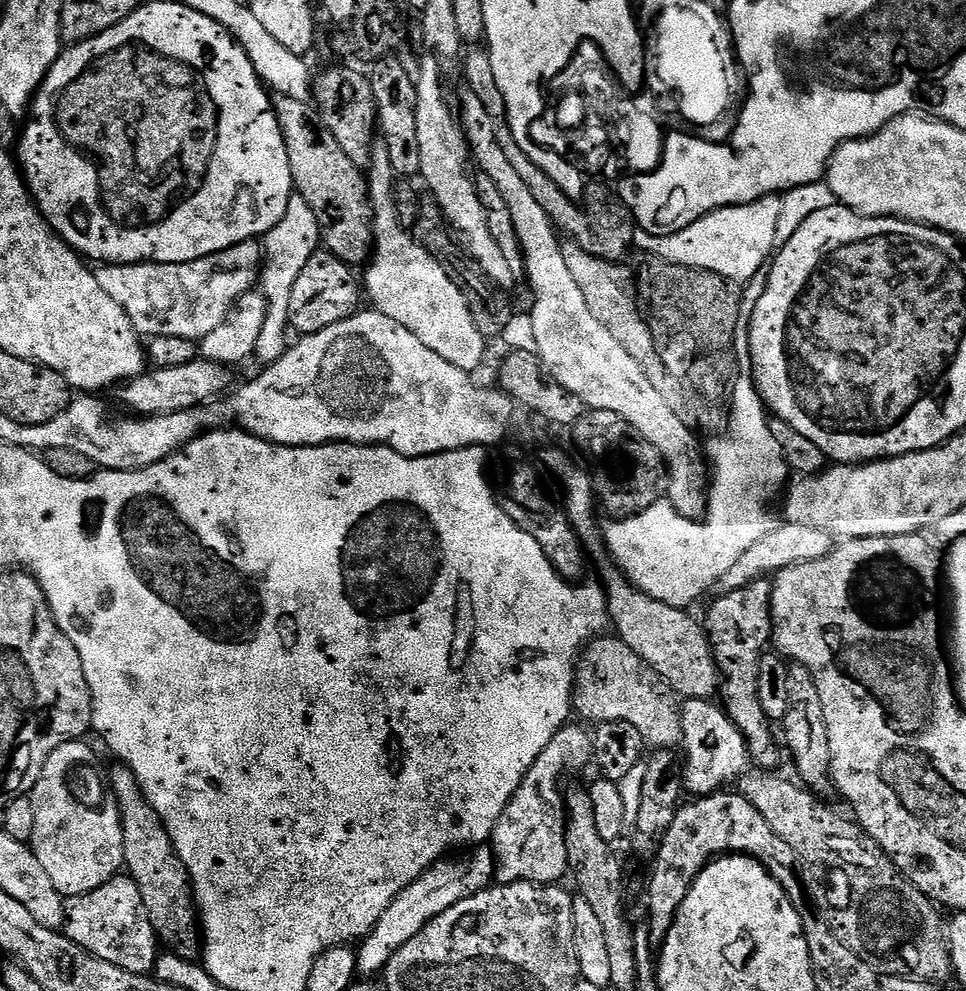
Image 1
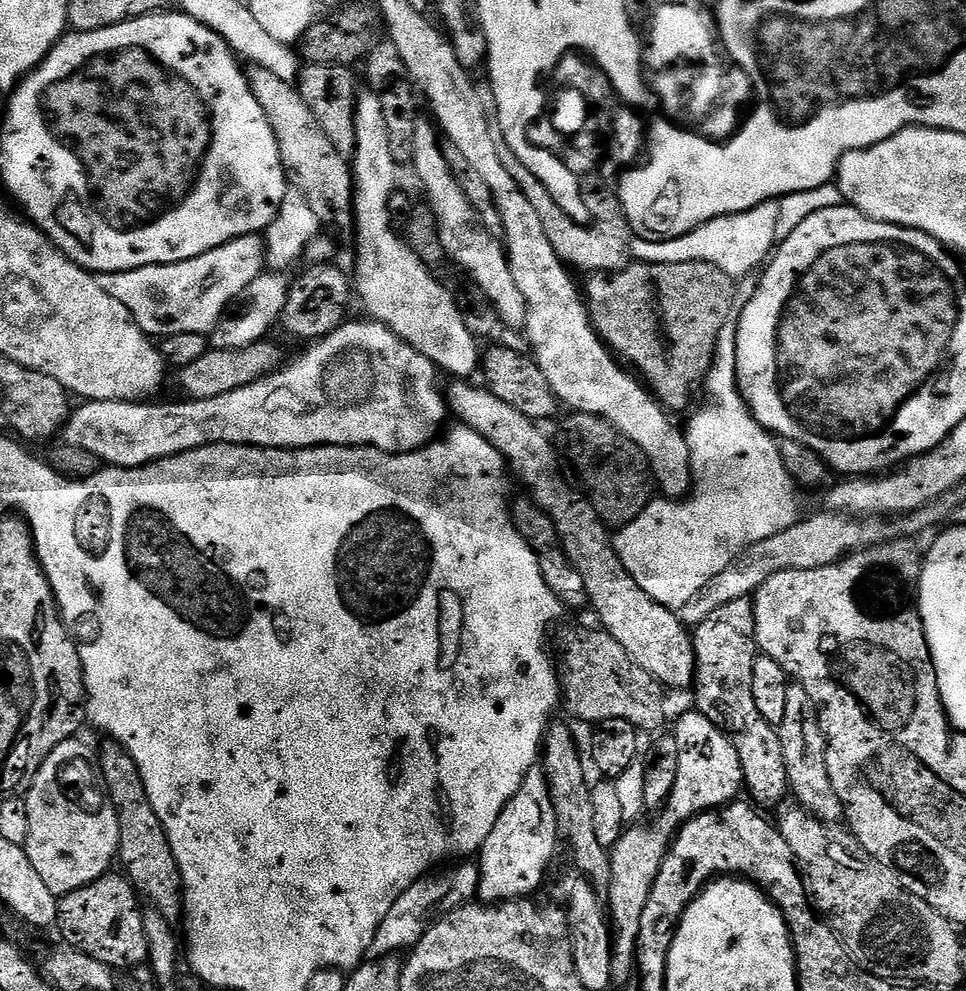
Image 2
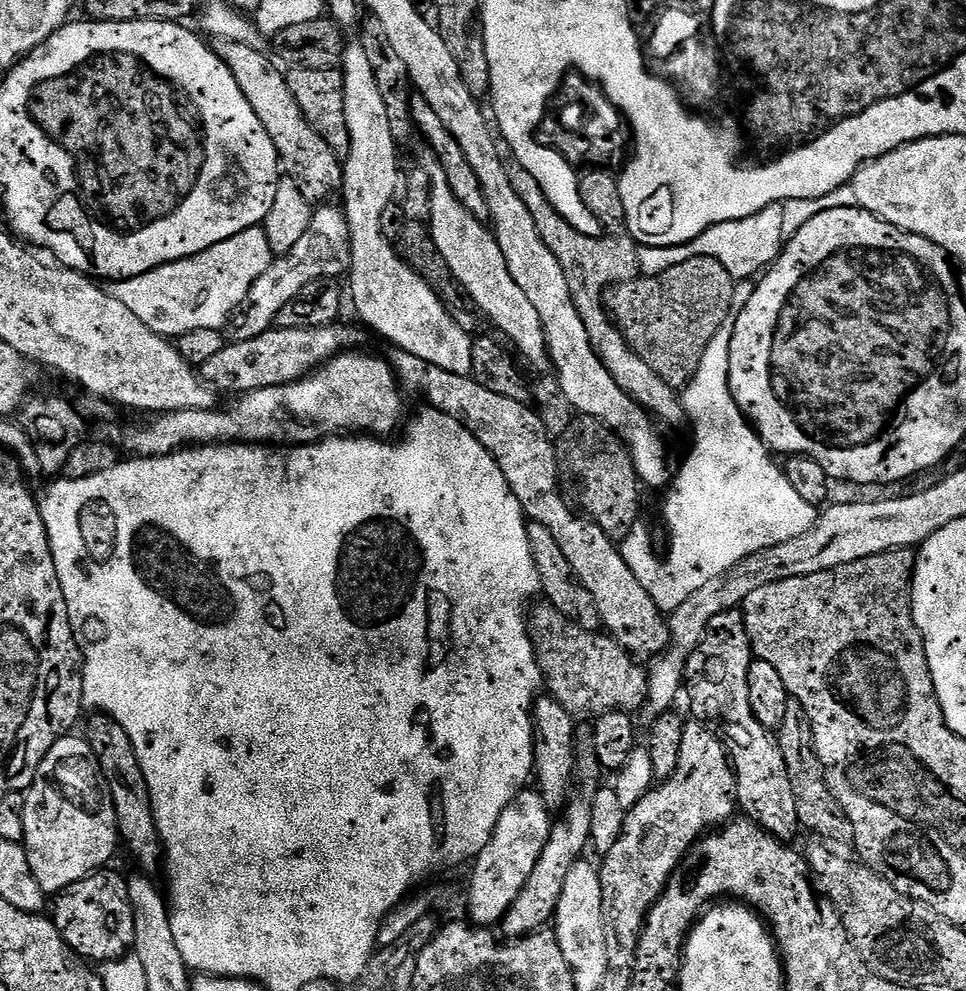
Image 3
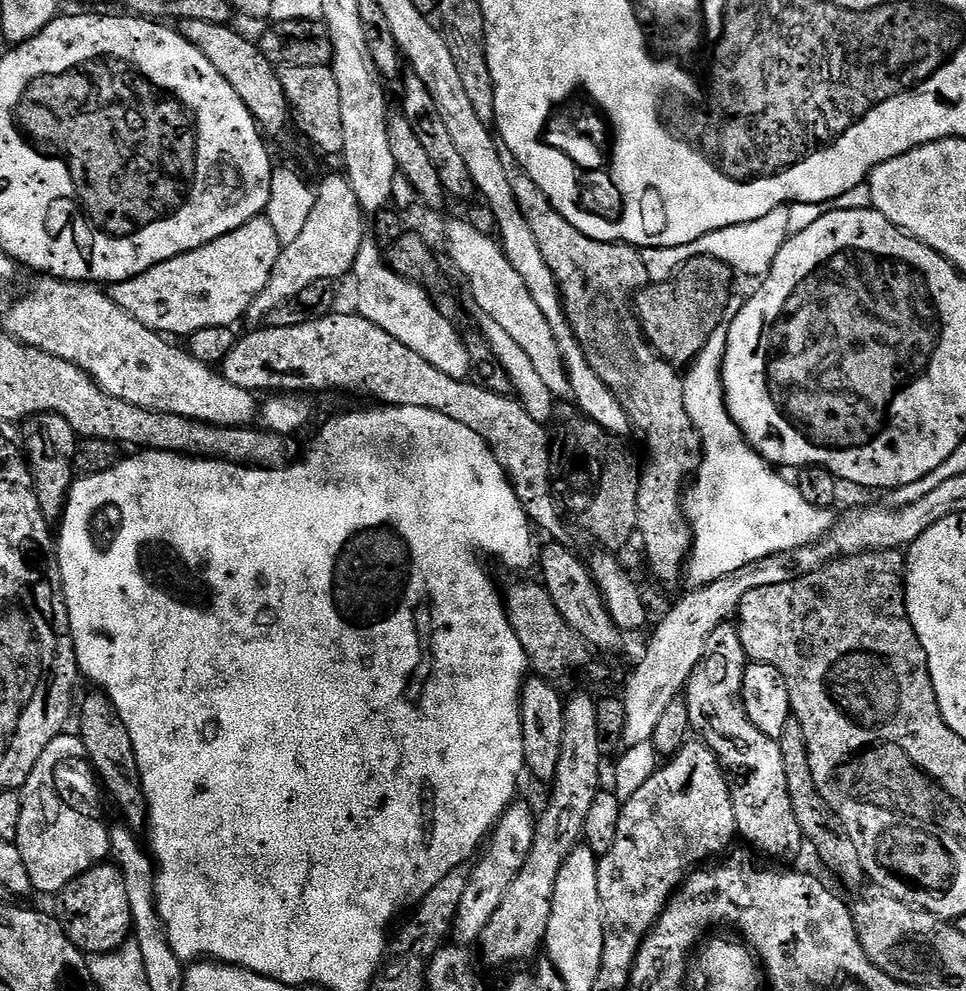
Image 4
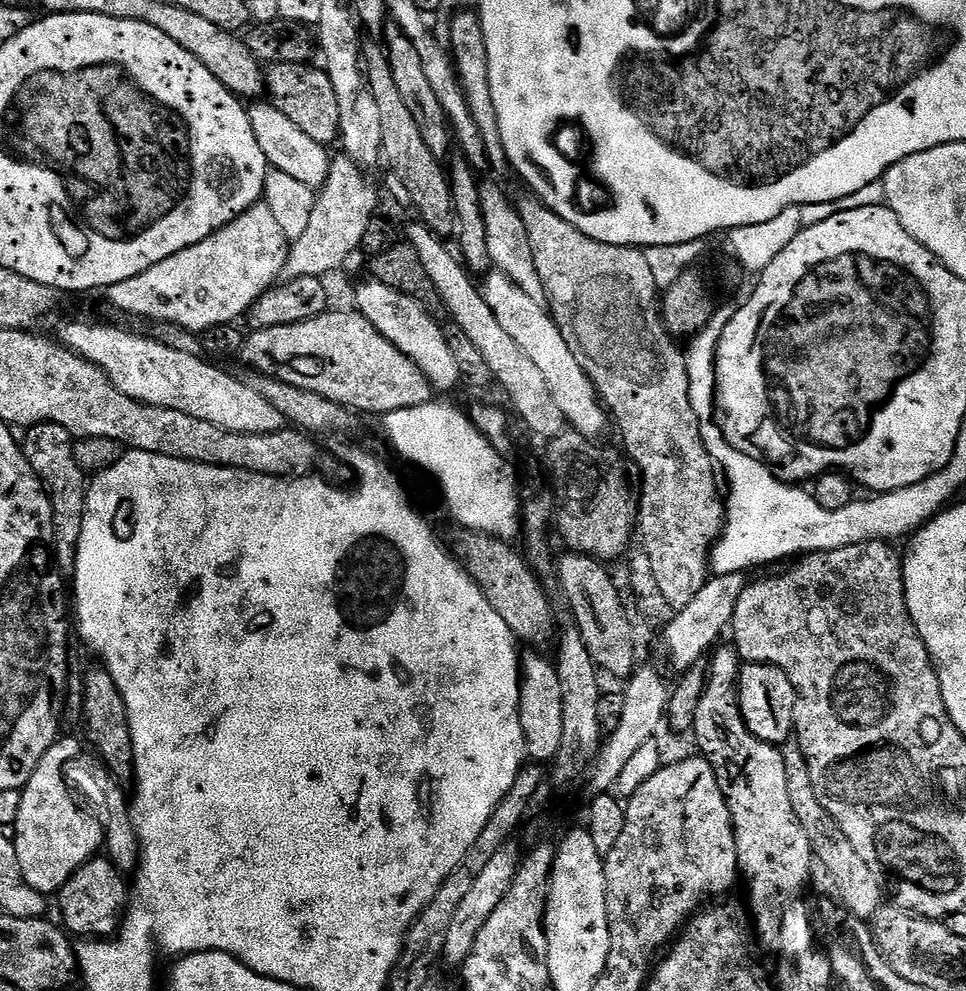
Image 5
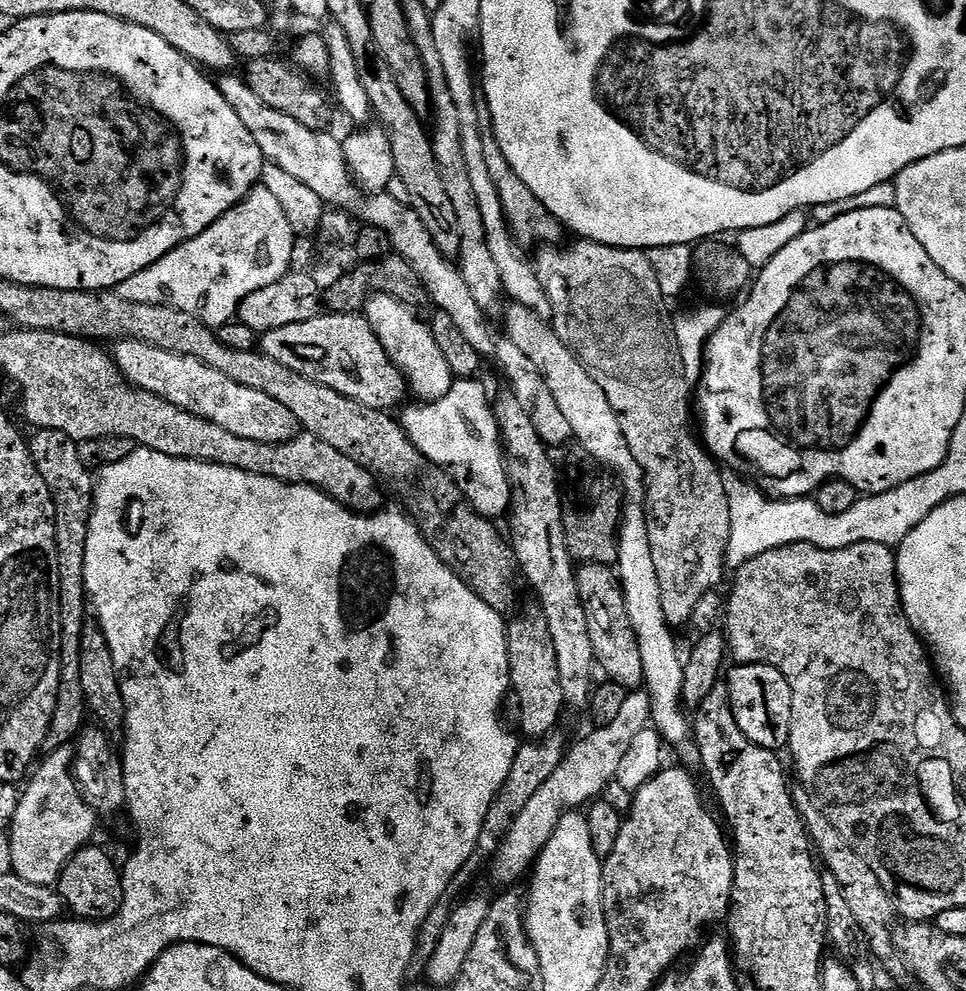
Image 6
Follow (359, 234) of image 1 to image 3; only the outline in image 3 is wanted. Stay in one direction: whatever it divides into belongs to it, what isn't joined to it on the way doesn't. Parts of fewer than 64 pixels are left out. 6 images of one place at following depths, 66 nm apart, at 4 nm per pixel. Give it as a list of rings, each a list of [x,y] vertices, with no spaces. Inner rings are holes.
[[[217,39],[214,47],[222,62],[230,66],[230,72],[234,74],[238,86],[242,86],[242,92],[246,94],[250,106],[254,106],[254,114],[258,114],[258,120],[262,122],[266,134],[270,134],[287,179],[295,182],[298,190],[302,190],[302,194],[310,202],[324,202],[332,198],[335,192],[337,195],[344,187],[341,157],[336,156],[330,146],[326,146],[326,138],[322,138],[322,134],[318,134],[318,130],[310,126],[306,114],[302,114],[302,106],[298,106],[297,99],[290,92],[288,78],[281,65],[271,55],[268,57],[267,51],[252,49],[242,42]]]

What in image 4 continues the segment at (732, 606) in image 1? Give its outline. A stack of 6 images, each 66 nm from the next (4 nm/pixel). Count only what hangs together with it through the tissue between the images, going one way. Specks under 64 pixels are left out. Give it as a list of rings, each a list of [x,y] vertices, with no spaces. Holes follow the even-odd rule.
[[[732,622],[720,624],[710,634],[710,638],[706,638],[706,650],[702,650],[702,658],[688,679],[686,703],[692,732],[710,746],[728,777],[728,789],[734,802],[734,818],[739,839],[757,853],[760,851],[762,855],[769,856],[764,857],[769,861],[788,862],[791,861],[788,860],[791,856],[799,854],[800,847],[805,847],[806,841],[798,826],[798,818],[794,818],[794,810],[790,806],[790,790],[786,790],[786,766],[782,766],[780,741],[767,737],[747,716],[743,702],[743,676],[749,663],[746,650],[742,646],[739,627]]]

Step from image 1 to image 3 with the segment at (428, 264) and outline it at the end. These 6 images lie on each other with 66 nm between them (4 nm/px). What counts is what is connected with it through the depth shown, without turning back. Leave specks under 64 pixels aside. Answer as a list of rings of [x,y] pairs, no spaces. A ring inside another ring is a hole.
[[[352,42],[344,49],[344,58],[342,61],[342,71],[344,73],[344,93],[346,94],[346,130],[350,132],[350,150],[346,159],[343,161],[344,166],[344,187],[342,189],[342,207],[344,216],[348,219],[350,226],[350,246],[352,247],[352,267],[350,269],[350,277],[352,276],[352,292],[350,288],[350,304],[356,307],[356,312],[373,328],[376,332],[381,332],[390,343],[399,351],[409,352],[418,358],[422,358],[426,362],[430,362],[434,366],[438,366],[442,370],[450,370],[450,374],[469,375],[472,370],[472,341],[473,337],[466,330],[462,330],[462,326],[458,326],[458,322],[452,317],[452,313],[448,311],[447,306],[440,300],[440,295],[424,281],[417,272],[410,267],[408,263],[400,256],[397,245],[393,241],[386,238],[386,234],[382,230],[382,213],[386,211],[386,206],[390,206],[396,199],[396,187],[400,184],[400,164],[396,161],[396,151],[398,145],[394,134],[390,134],[390,118],[386,118],[386,105],[382,102],[382,97],[378,91],[378,81],[374,78],[374,69],[370,66],[370,61],[366,58],[366,50],[362,50],[359,42]]]

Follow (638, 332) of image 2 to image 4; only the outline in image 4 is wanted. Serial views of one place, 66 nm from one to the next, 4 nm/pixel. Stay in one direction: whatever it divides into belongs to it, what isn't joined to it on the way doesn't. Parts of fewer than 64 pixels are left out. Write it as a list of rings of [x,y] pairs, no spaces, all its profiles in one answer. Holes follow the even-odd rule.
[[[695,256],[661,284],[649,283],[634,297],[634,311],[644,338],[668,364],[691,365],[706,346],[710,334],[718,326],[726,310],[726,302],[734,294],[734,273],[728,265],[712,256]]]

